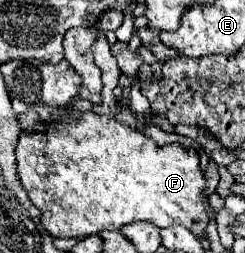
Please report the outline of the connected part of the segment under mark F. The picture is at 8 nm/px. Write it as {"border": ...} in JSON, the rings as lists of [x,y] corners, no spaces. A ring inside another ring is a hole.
{"border":[[[60,109],[58,119],[44,121],[46,131],[24,131],[16,145],[16,165],[22,187],[40,209],[42,225],[52,237],[86,237],[104,229],[120,229],[134,221],[150,221],[156,227],[184,225],[196,237],[206,237],[204,227],[212,209],[202,195],[206,185],[198,165],[198,153],[180,143],[156,145],[144,133],[94,111]]]}

